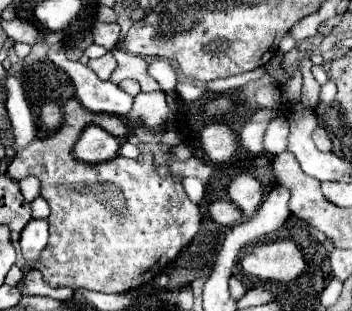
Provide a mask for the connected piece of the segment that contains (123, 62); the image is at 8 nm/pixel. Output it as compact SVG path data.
M118 48L114 52L114 56L116 56L116 62L118 62L118 68L112 74L112 78L110 78L112 82L118 84L118 82L122 82L126 78L134 78L134 80L140 82L142 92L156 92L156 90L160 90L158 82L154 78L150 78L150 74L148 74L148 62L144 58L128 54L128 52L118 50Z

